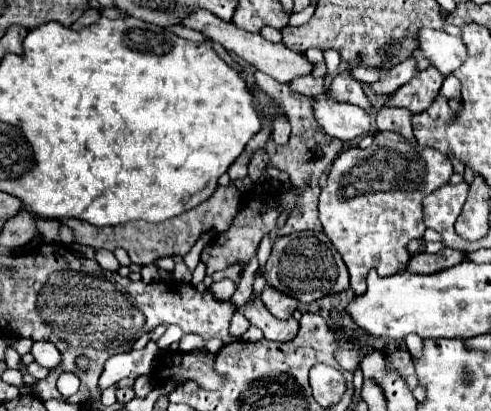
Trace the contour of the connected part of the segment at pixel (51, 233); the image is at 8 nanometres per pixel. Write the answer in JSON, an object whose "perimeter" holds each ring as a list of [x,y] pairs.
{"perimeter":[[[40,217],[36,221],[36,229],[44,235],[46,241],[60,241],[58,227],[60,227],[60,221],[48,221],[48,219],[40,219]]]}

